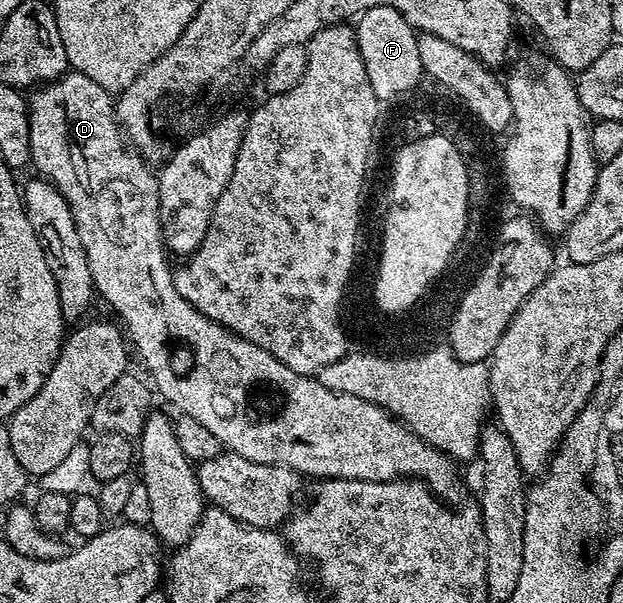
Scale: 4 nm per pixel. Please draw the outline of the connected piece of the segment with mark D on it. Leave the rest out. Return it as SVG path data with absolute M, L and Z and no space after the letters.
M71 71L53 83L40 86L30 96L29 110L31 112L29 117L29 125L31 126L29 129L30 166L36 167L39 170L36 172L42 178L50 179L51 184L65 197L65 201L73 213L73 221L77 221L77 234L81 236L81 245L85 245L85 257L89 257L89 273L93 273L98 298L100 300L103 298L119 314L118 322L125 328L125 335L130 346L134 350L135 347L139 350L139 355L143 358L148 373L151 374L152 380L150 379L150 382L153 384L154 390L158 394L160 391L176 407L176 412L179 415L188 415L193 417L193 421L201 421L201 425L205 425L205 429L210 429L213 437L217 437L217 441L221 441L226 450L237 453L249 461L257 461L270 467L287 467L290 471L299 472L303 477L316 475L314 478L319 481L324 479L360 479L374 483L388 483L391 479L418 479L420 483L426 483L433 494L444 503L459 505L464 502L463 479L459 476L460 464L450 455L446 455L444 451L439 451L421 437L417 437L404 423L389 414L385 408L373 405L361 397L338 395L325 389L325 385L321 385L318 378L293 373L293 369L289 369L289 365L281 365L281 361L277 361L277 357L273 357L273 353L265 353L265 349L245 341L239 335L234 335L229 329L222 327L220 323L214 323L212 319L205 317L197 309L193 309L193 305L189 305L189 301L185 301L185 297L181 297L181 293L177 293L172 264L167 264L169 252L163 246L163 225L159 222L159 180L156 172L147 168L150 167L148 160L144 159L131 146L127 136L123 134L122 126L115 117L115 99L112 92L101 89L101 85L97 85L97 81L85 77L80 71Z

